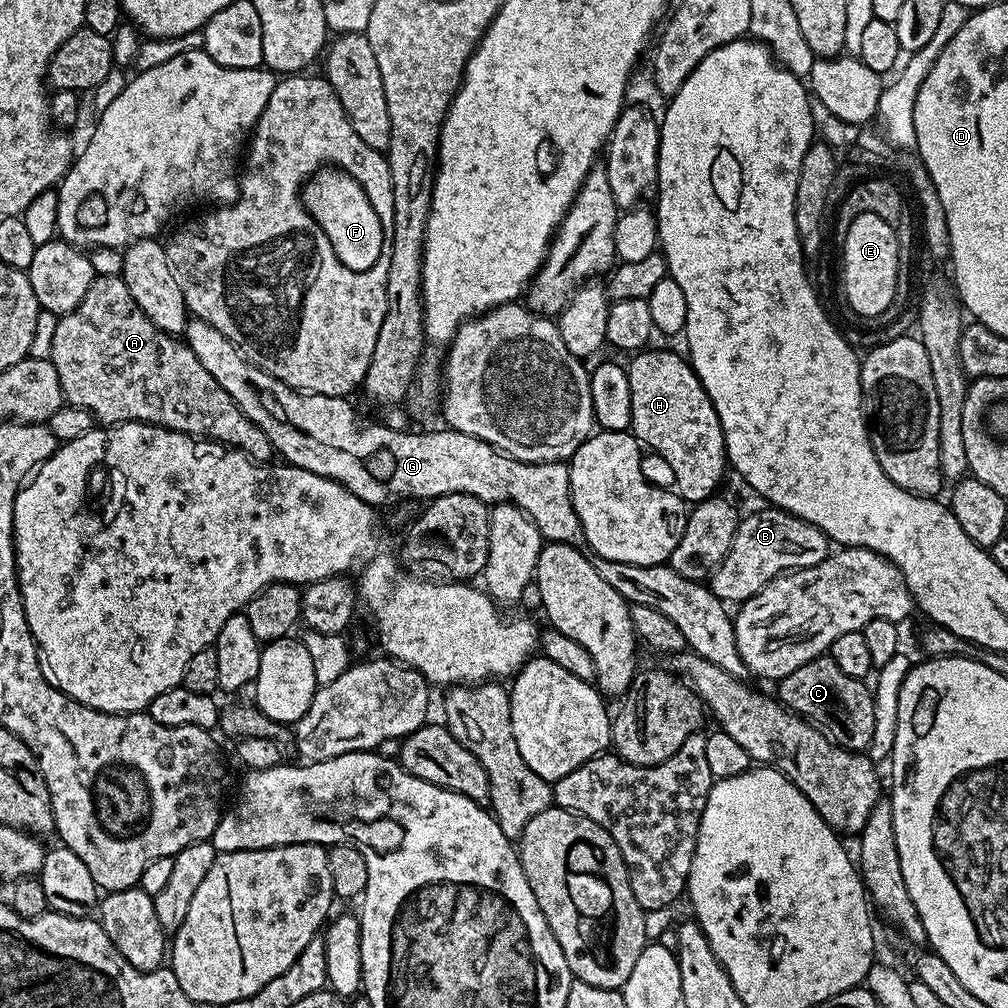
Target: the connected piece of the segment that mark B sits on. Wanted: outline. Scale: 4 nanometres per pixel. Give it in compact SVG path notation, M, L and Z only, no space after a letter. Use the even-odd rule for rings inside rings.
M764 506L761 512L752 512L739 521L736 533L733 536L729 552L722 558L710 573L710 587L713 594L725 602L743 602L758 594L776 576L783 576L786 572L793 572L799 568L818 566L830 554L830 541L828 535L818 526L798 518L794 514L784 512L780 508Z

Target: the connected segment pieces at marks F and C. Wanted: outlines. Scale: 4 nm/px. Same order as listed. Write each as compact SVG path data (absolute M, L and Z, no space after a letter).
M323 168L315 173L302 190L304 207L322 226L334 247L338 260L347 269L365 272L372 269L382 250L381 219L374 212L361 184L337 168Z
M825 654L798 666L794 674L786 674L778 682L778 700L791 712L820 729L837 744L853 754L863 753L871 744L874 735L875 702L873 689L864 680L842 674L831 655Z

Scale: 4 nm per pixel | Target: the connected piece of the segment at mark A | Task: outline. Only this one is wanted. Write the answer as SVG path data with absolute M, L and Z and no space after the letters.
M123 275L97 276L76 309L57 319L50 359L58 370L65 401L92 413L101 425L156 424L227 444L257 462L273 459L270 438L242 414L234 398L214 382L183 339L158 330L138 310Z

